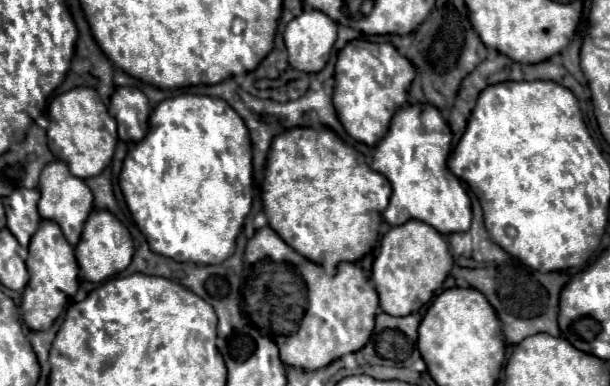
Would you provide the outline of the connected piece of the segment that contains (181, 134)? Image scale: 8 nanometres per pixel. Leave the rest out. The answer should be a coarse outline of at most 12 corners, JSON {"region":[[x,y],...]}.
{"region":[[162,100],[120,188],[152,252],[218,264],[252,206],[246,124]]}

